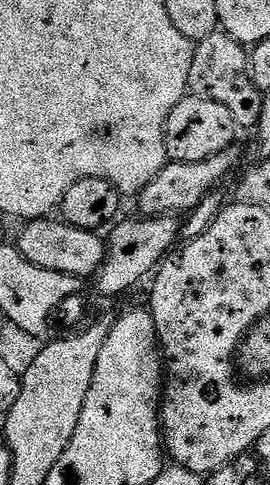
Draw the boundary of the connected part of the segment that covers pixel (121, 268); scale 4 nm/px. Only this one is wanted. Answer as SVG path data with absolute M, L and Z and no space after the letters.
M174 216L143 217L138 220L120 220L110 230L111 238L109 236L106 238L107 260L95 274L93 284L107 297L115 297L118 293L133 288L142 277L150 278L163 264L163 258L176 248L175 240L180 240L181 225Z

